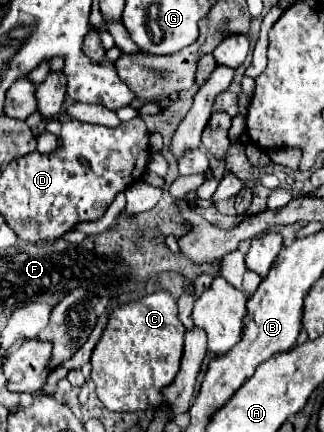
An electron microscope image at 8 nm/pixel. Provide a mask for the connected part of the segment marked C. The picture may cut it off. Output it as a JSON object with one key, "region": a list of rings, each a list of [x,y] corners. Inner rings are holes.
{"region":[[[155,292],[139,302],[115,308],[91,356],[91,380],[105,408],[137,412],[159,408],[163,388],[175,380],[183,354],[185,326],[177,318],[177,302],[169,292]]]}

